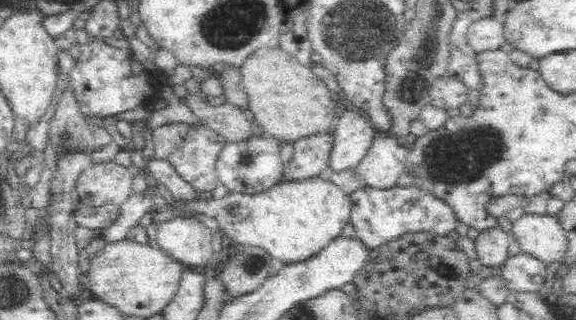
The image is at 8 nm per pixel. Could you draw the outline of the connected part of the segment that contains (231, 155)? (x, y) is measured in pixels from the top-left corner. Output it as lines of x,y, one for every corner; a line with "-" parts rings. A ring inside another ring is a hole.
258,130
253,131
249,138
227,142
216,163
218,181
224,183
230,191
241,191
249,194
269,189
279,179
279,175
285,171
280,151
281,147
289,144
294,144
294,141
279,140
279,138

